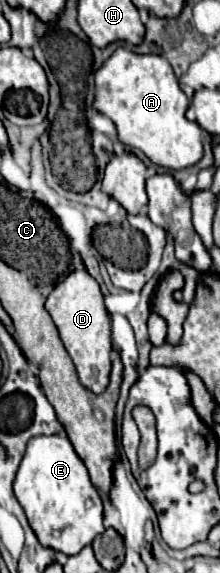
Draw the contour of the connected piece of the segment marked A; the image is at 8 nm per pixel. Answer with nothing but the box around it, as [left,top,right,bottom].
[94,48,204,170]

